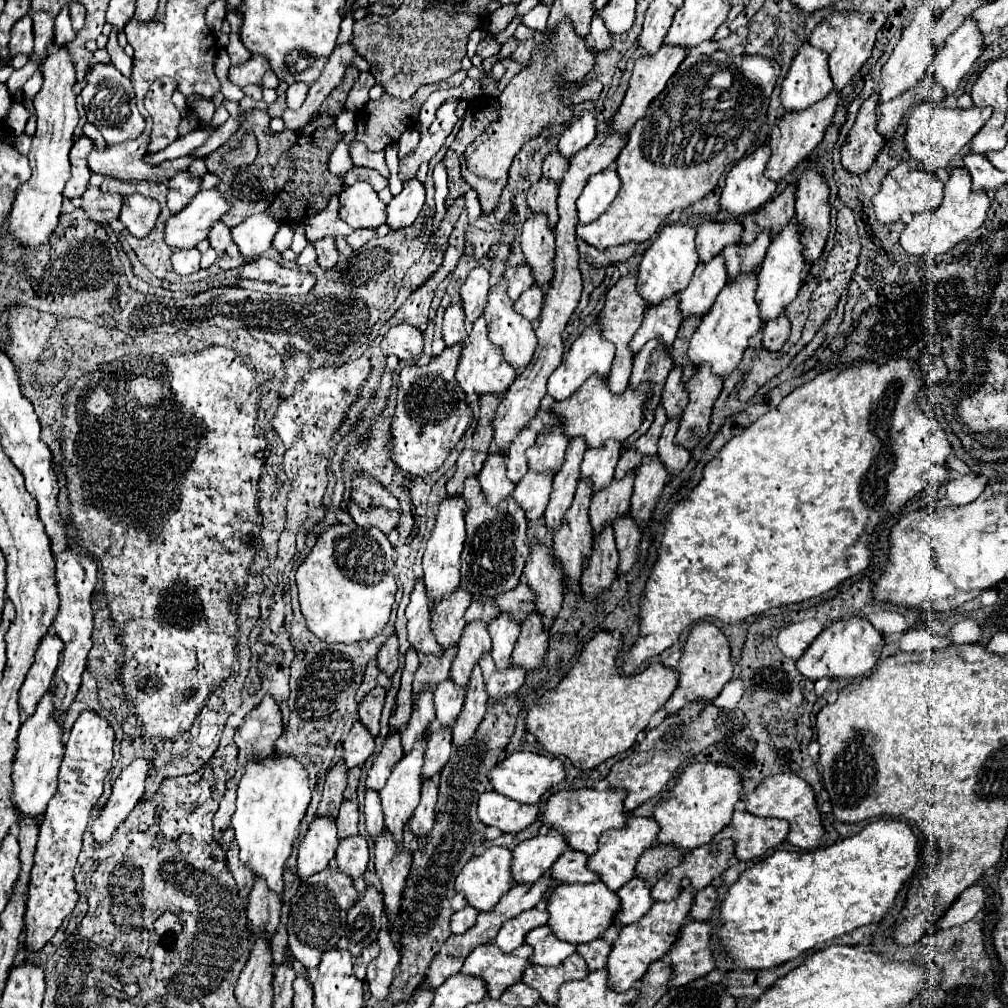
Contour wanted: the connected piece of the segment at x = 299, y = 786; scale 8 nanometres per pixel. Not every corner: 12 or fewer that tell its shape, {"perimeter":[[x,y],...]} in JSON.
{"perimeter":[[292,757],[250,761],[232,827],[274,893],[310,803]]}

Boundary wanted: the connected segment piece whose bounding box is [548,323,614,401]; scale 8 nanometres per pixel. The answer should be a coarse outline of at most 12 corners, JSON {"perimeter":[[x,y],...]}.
{"perimeter":[[586,327],[548,379],[556,401],[610,373],[614,345]]}

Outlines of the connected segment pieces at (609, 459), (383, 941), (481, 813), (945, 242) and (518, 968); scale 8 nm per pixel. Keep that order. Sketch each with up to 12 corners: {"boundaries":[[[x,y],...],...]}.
{"boundaries":[[[620,443],[588,449],[580,479],[592,493],[604,491],[614,479]],[[388,923],[378,935],[380,955],[368,965],[366,983],[376,1001],[390,993],[400,953]],[[496,791],[480,795],[482,823],[520,833],[540,815],[538,805]],[[964,167],[950,171],[938,209],[900,235],[910,255],[946,253],[986,219],[990,199]],[[524,943],[512,953],[498,945],[478,945],[462,973],[486,981],[498,999],[522,979],[534,947]]]}

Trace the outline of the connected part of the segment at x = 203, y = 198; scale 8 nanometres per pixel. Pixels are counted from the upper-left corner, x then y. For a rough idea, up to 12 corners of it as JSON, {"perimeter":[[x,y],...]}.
{"perimeter":[[202,189],[166,223],[170,247],[192,249],[230,211],[218,189]]}

